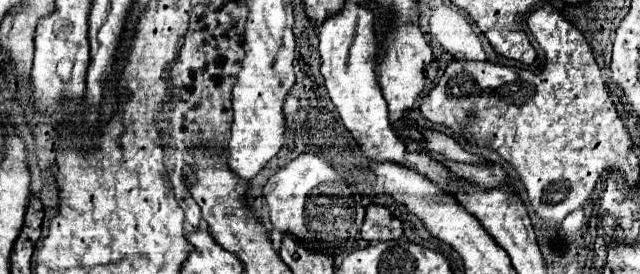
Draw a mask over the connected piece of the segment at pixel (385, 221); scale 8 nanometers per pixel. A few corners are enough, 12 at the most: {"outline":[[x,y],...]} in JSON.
{"outline":[[371,203],[361,227],[365,241],[403,235],[401,221]]}

